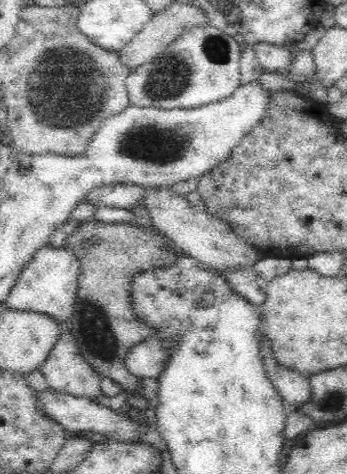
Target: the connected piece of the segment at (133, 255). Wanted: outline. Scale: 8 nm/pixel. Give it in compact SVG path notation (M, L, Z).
M83 221L75 234L67 238L65 246L71 247L80 261L77 302L69 331L77 341L81 356L100 380L108 379L123 391L135 392L142 379L127 369L125 357L134 346L157 335L157 330L136 314L132 293L134 281L140 275L169 269L181 254L149 224L139 223Z

